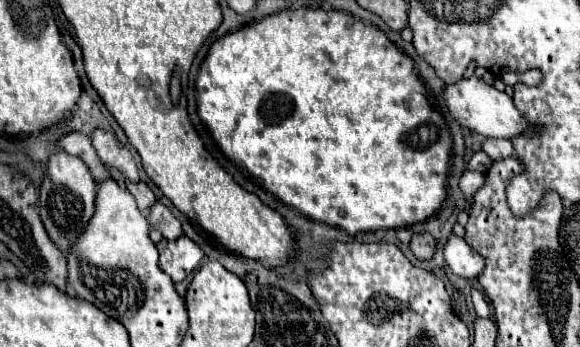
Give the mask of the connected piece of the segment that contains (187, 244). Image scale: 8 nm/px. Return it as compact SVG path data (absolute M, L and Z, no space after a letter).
M182 235L178 241L158 243L158 251L160 251L160 267L166 275L170 275L174 283L184 281L188 273L192 273L204 259L204 251L186 235Z

